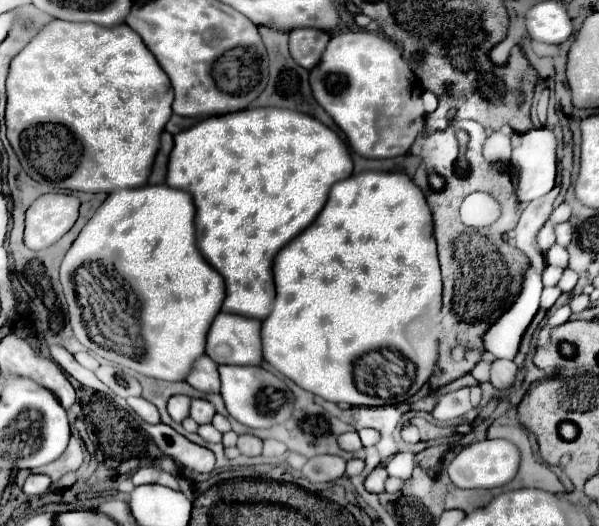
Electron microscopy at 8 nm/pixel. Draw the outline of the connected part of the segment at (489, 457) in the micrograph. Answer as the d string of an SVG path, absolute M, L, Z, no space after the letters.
M486 439L486 441L476 441L476 443L464 447L450 463L448 473L450 473L452 483L460 489L480 489L480 487L494 489L494 487L502 487L502 485L510 483L518 473L518 465L520 465L520 451L512 441Z

